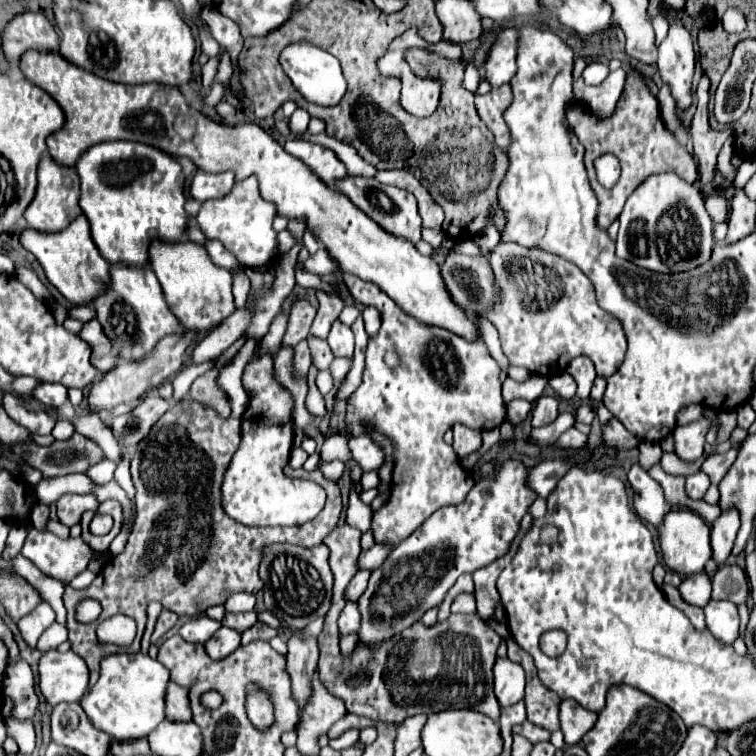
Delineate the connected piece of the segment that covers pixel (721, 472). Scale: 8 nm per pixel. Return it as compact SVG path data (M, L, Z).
M733 446L727 454L711 454L709 458L705 458L705 462L701 464L701 470L711 478L711 484L719 484L723 480L723 476L727 474L729 466L733 464L737 454L737 448Z

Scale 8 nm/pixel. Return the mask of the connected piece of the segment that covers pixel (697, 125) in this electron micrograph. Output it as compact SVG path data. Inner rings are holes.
M707 76L699 80L696 89L696 110L690 122L689 134L693 140L693 154L699 164L699 180L701 184L711 184L715 178L715 166L717 166L717 154L731 132L713 132L709 128L708 103L710 100L709 87L711 82Z

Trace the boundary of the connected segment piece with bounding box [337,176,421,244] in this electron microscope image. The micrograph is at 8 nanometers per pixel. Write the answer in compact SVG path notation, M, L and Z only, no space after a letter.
M347 176L337 186L349 200L353 200L357 208L361 208L371 220L375 220L381 228L385 228L385 232L407 238L413 244L421 240L421 216L417 212L417 200L411 192L395 186L385 186L379 184L375 178L363 178L363 176Z

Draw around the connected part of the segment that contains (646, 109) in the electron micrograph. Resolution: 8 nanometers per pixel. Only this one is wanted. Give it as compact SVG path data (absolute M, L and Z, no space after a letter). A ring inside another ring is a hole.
M631 68L627 70L625 76L625 88L623 94L613 110L611 116L599 118L593 114L591 108L587 108L583 102L573 102L567 112L567 124L569 128L577 134L579 142L585 146L585 168L589 174L589 182L591 188L599 200L599 208L597 208L597 226L601 230L607 230L617 216L623 210L623 204L627 200L627 196L651 174L659 174L659 172L675 172L679 174L685 182L695 184L697 182L697 164L695 160L691 160L691 154L685 146L681 146L675 136L665 128L661 114L659 114L659 102L657 98L651 94L651 90L645 84L645 76L637 70ZM601 154L615 154L621 160L621 180L615 184L615 188L607 190L603 188L597 178L595 178L595 168L593 168L593 160Z

